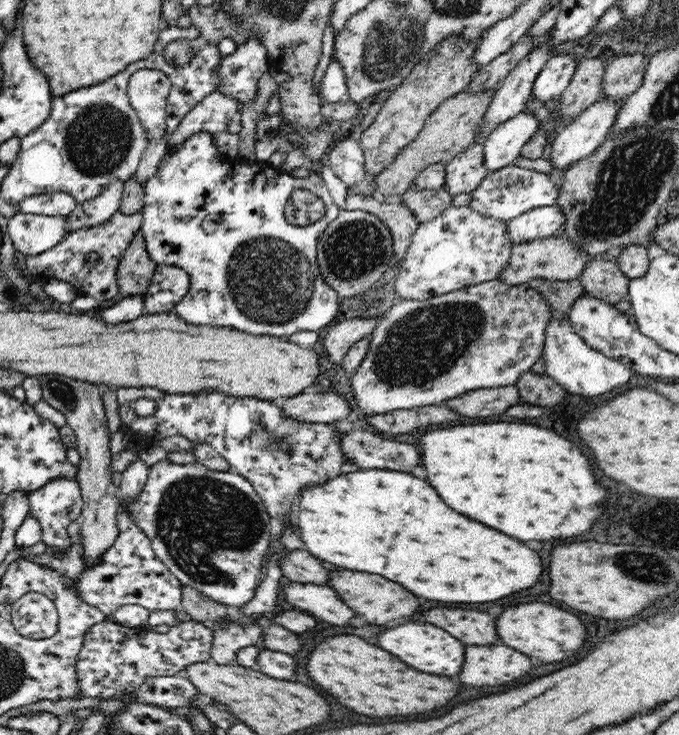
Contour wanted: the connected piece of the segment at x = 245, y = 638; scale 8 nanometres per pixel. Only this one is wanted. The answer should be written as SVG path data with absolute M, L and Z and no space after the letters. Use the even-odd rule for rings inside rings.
M229 616L206 622L206 625L213 631L211 661L216 664L234 664L236 654L242 648L259 645L264 636L264 627L260 626L260 624L251 623L242 625L242 623L236 623L234 618Z

